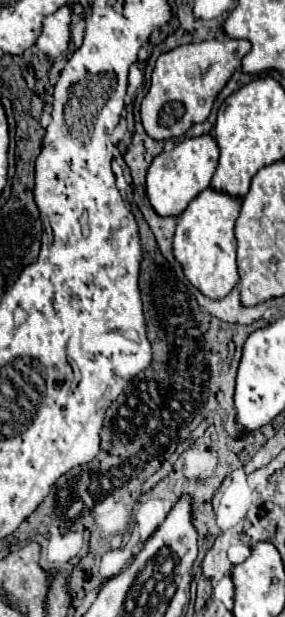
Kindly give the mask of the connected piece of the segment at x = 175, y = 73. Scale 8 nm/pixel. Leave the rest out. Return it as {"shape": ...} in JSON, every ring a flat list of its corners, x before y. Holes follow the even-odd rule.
{"shape":[[220,38,198,44,184,44,170,52,160,54,152,72,150,92,144,96,140,114,146,132,154,140,166,140,182,136,192,124,204,122,212,110,212,104,236,68,242,64,244,54,250,52,248,40],[230,40,230,42,220,42]]}

